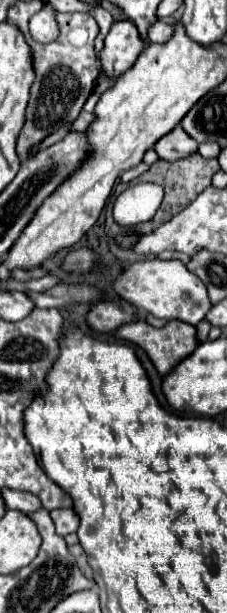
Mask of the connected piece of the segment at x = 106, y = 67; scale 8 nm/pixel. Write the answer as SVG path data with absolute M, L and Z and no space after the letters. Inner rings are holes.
M130 20L114 22L108 36L104 38L104 48L100 52L100 74L110 80L120 78L134 66L142 50L144 46L138 40L138 30L134 30L134 24Z

